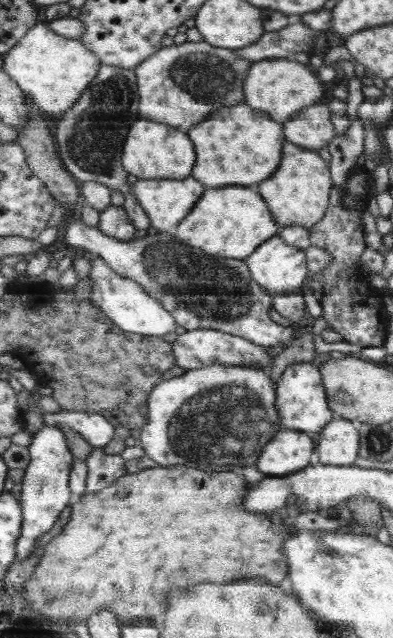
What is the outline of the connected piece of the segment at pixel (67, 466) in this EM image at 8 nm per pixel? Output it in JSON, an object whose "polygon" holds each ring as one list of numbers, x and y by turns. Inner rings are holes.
{"polygon":[[61,425,44,426,33,435,29,446,32,455,32,464,26,469,22,480,21,494,22,508,25,514,23,534,18,542,18,558,27,560,35,553,35,548,41,536,51,532,62,517,63,512,72,504,71,476,74,468,74,455,70,450,70,442]]}

